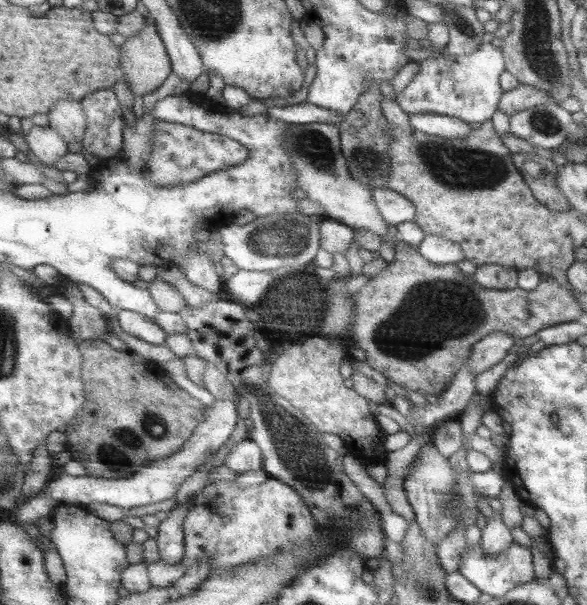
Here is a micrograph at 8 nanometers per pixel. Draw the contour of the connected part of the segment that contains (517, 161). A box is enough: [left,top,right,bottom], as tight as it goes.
[512,152,570,211]

